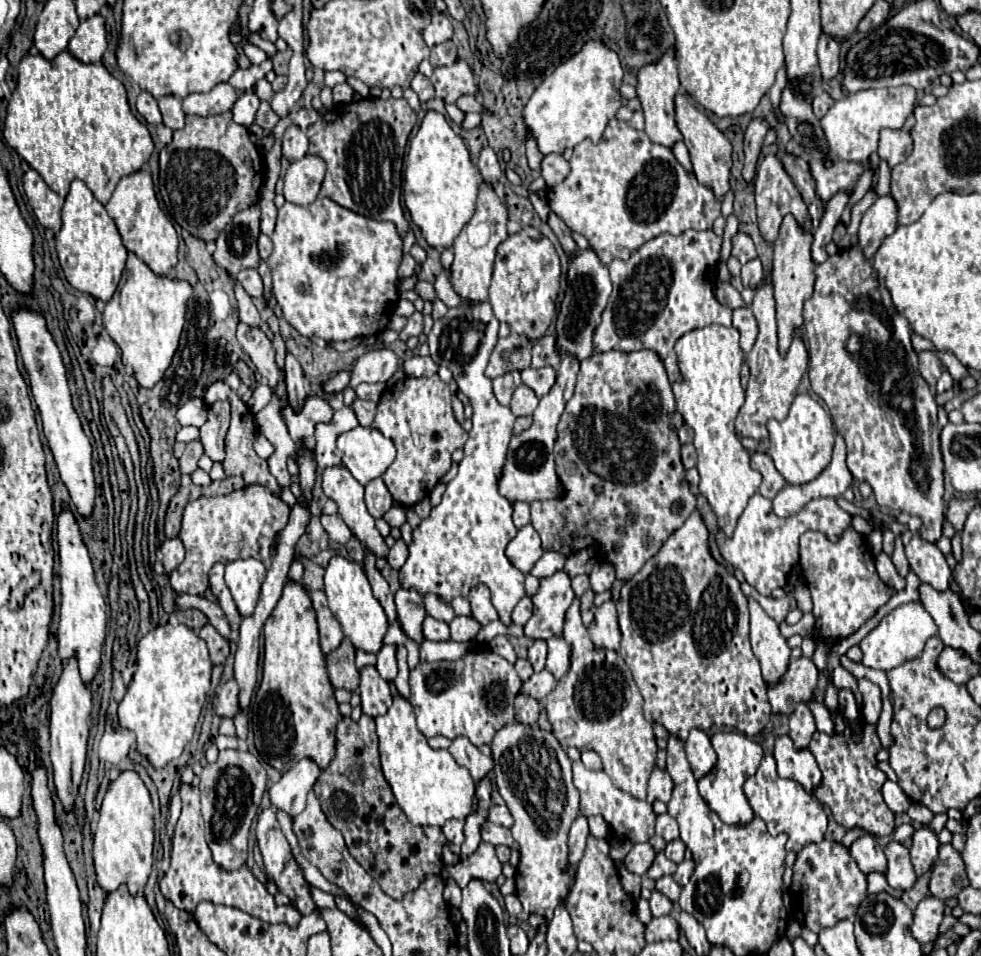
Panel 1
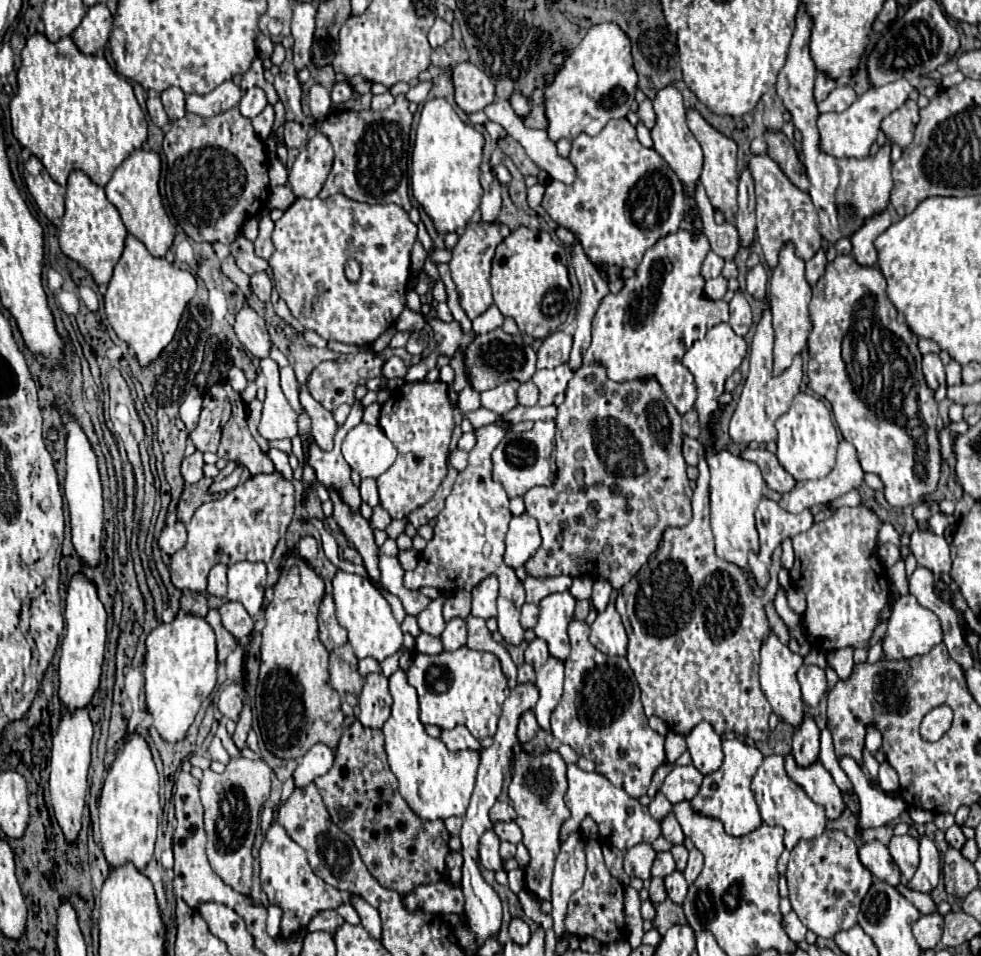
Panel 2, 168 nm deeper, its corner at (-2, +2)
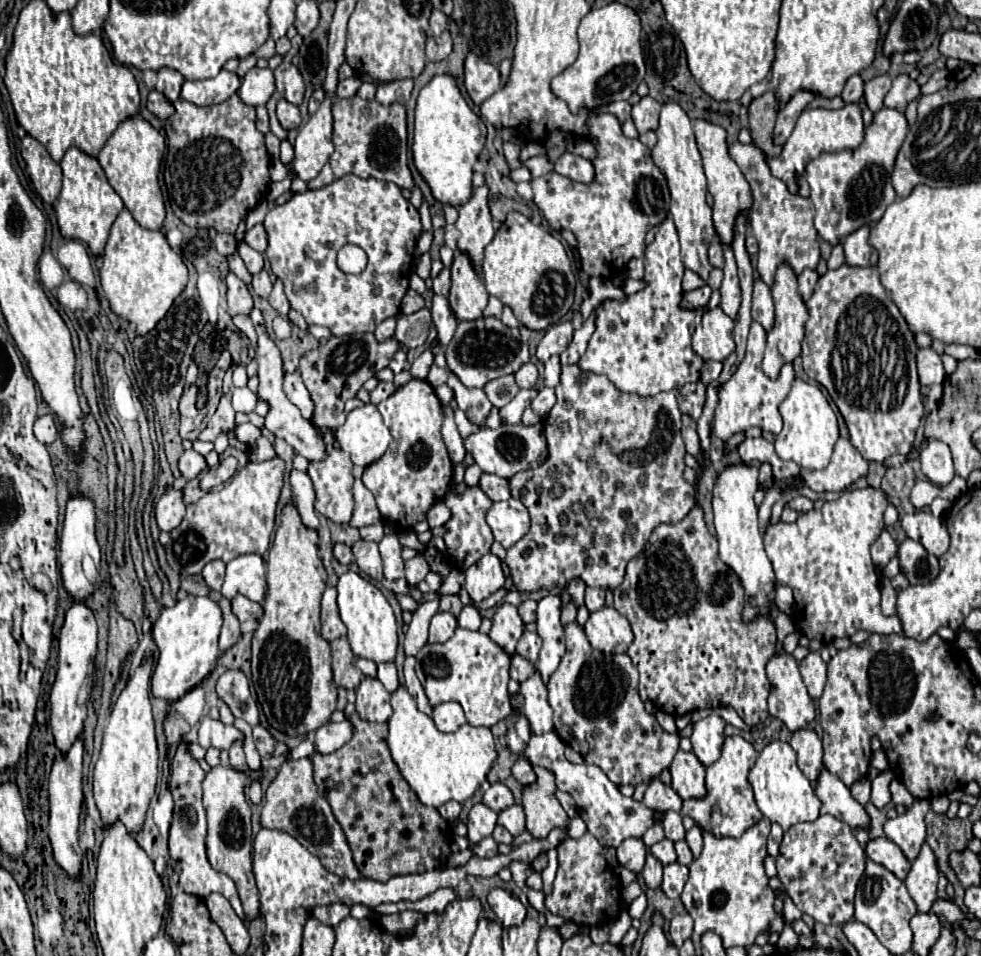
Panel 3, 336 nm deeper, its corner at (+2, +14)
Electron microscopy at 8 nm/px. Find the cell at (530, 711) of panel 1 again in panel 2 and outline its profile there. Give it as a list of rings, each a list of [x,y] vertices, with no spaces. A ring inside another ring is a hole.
[[[532,711],[522,715],[522,721],[520,721],[517,729],[517,738],[521,744],[528,743],[538,733],[538,723],[534,721],[534,713]]]

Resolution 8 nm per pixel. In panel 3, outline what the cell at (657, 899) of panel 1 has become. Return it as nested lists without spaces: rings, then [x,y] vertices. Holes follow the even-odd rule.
[[[646,855],[646,865],[644,865],[644,871],[642,871],[642,877],[646,881],[648,887],[660,887],[662,883],[662,863],[652,857],[652,855]]]

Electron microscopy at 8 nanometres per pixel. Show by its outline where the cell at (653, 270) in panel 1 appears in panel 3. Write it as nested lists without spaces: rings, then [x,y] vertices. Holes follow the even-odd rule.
[[[664,219],[664,223],[660,225],[660,231],[656,233],[656,239],[646,247],[646,253],[644,253],[642,281],[646,283],[646,287],[634,295],[626,295],[622,301],[604,299],[596,307],[596,329],[588,341],[586,353],[578,361],[580,369],[606,375],[620,391],[630,391],[638,395],[658,395],[662,391],[682,389],[688,381],[698,381],[704,361],[692,351],[690,339],[696,329],[696,323],[706,313],[706,307],[700,307],[700,309],[682,307],[682,295],[684,295],[682,275],[684,275],[684,265],[680,257],[676,225],[672,219]]]

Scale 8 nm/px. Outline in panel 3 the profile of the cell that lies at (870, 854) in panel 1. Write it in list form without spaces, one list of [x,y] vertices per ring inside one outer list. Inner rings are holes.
[[[880,837],[880,839],[870,839],[864,847],[866,857],[872,859],[874,863],[884,865],[888,871],[892,871],[900,881],[906,877],[910,863],[904,857],[904,853],[900,851],[898,845],[894,845],[890,839]]]

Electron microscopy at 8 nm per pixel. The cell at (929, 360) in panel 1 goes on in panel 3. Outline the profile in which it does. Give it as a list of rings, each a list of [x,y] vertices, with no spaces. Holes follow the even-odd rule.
[[[932,347],[920,349],[918,355],[916,355],[916,359],[918,359],[918,377],[920,377],[920,383],[922,385],[944,383],[946,371],[942,367],[940,355]]]

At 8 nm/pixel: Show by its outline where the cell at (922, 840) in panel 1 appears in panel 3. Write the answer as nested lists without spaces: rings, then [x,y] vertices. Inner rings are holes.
[[[928,843],[922,845],[918,859],[912,863],[906,879],[906,889],[918,905],[918,911],[930,911],[930,905],[936,899],[936,885],[938,885],[938,869],[936,869],[936,855]]]

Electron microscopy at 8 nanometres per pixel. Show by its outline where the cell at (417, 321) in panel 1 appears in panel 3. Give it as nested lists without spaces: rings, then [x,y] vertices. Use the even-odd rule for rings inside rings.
[[[390,317],[386,321],[382,321],[378,327],[376,327],[376,339],[378,341],[384,341],[384,339],[390,339],[394,337],[394,329],[396,329],[396,317]]]

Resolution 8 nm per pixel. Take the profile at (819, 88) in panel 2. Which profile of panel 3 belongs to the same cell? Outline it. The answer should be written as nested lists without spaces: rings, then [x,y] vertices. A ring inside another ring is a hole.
[[[800,89],[798,93],[794,93],[794,95],[790,97],[790,101],[778,111],[776,129],[774,129],[774,143],[780,143],[780,145],[782,145],[782,143],[790,137],[790,133],[792,133],[792,129],[794,129],[794,125],[796,125],[798,115],[804,111],[804,107],[806,107],[814,97],[816,97],[816,93],[812,93],[812,91],[808,91],[808,89]]]

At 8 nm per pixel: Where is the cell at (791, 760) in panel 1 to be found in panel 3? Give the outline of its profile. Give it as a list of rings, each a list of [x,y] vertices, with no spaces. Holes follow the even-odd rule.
[[[826,767],[820,769],[818,783],[816,783],[816,795],[822,801],[820,813],[834,815],[836,819],[848,823],[852,829],[868,825],[868,815],[864,807],[850,795],[850,789]]]

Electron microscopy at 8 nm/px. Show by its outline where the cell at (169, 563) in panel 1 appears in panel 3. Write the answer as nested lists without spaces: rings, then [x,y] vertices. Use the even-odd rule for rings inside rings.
[[[170,487],[156,503],[154,513],[156,513],[160,531],[170,533],[172,529],[176,529],[182,523],[184,513],[186,513],[186,505],[182,501],[182,491],[178,487]]]

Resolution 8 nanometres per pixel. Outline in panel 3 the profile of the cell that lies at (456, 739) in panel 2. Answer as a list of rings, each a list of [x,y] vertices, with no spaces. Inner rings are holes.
[[[442,703],[442,705],[434,707],[432,719],[434,719],[436,727],[440,731],[444,731],[444,733],[458,731],[466,723],[464,711],[462,711],[462,707],[458,703]]]

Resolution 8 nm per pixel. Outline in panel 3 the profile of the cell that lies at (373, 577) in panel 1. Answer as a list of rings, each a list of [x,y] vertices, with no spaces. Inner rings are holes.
[[[322,429],[324,435],[326,435],[326,443],[328,443],[328,457],[324,461],[312,461],[308,465],[308,475],[314,483],[314,489],[316,489],[316,511],[322,513],[326,519],[334,521],[334,523],[348,523],[350,517],[352,517],[352,511],[354,511],[354,495],[352,495],[352,483],[354,483],[354,477],[352,477],[352,461],[350,461],[350,455],[340,451],[340,449],[334,449],[332,447],[332,433],[330,429]]]

